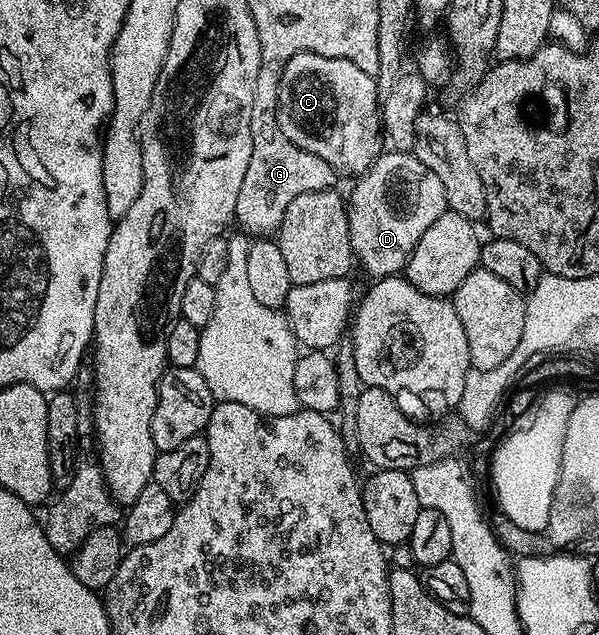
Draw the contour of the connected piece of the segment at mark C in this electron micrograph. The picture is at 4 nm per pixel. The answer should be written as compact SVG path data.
M316 52L289 58L279 77L277 128L301 150L329 162L336 173L348 172L351 178L362 176L385 151L376 77L365 74L353 62Z

